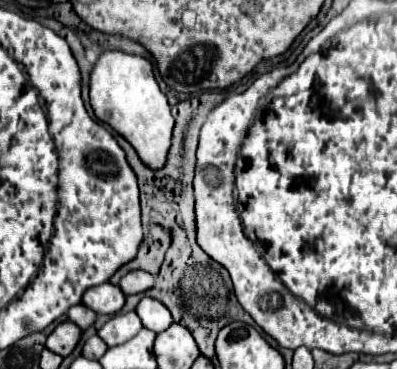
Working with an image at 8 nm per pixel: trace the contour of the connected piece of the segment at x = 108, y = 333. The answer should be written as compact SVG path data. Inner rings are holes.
M134 311L124 313L124 315L114 315L100 331L98 335L106 341L108 347L120 345L124 341L128 341L130 337L134 337L134 333L138 333L138 329L142 327L140 319L136 317Z

